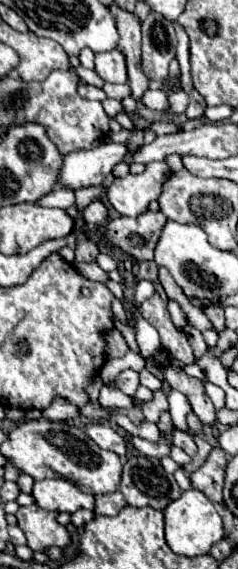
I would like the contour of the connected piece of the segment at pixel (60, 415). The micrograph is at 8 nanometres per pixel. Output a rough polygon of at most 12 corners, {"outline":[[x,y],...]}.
{"outline":[[55,397],[41,411],[49,421],[81,417],[81,409],[65,397]]}

